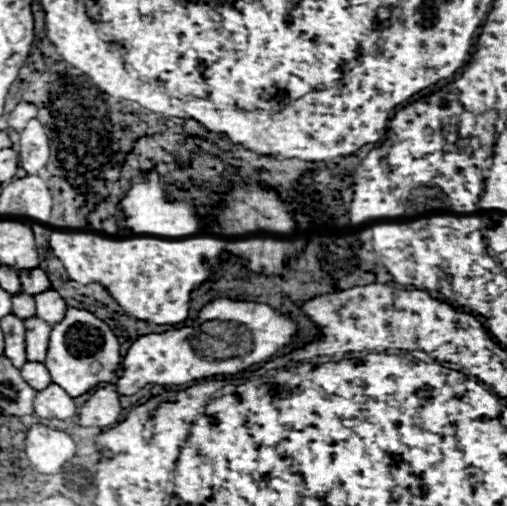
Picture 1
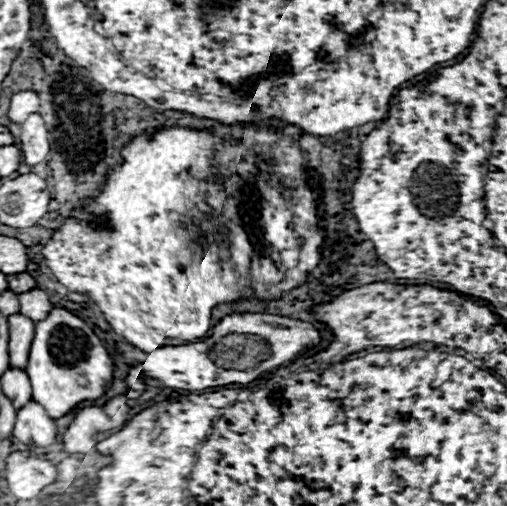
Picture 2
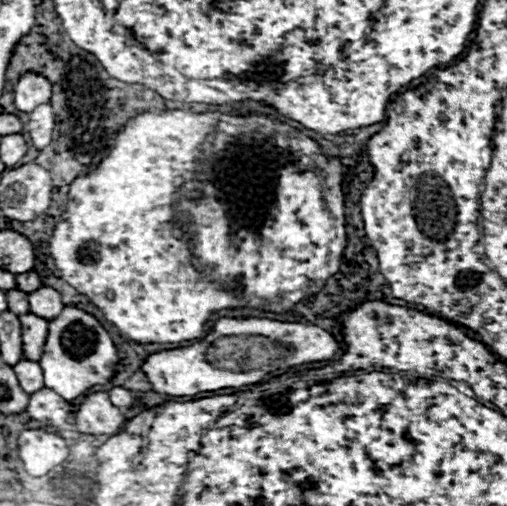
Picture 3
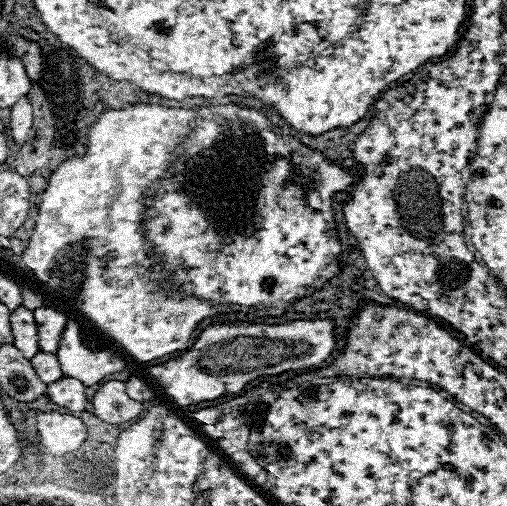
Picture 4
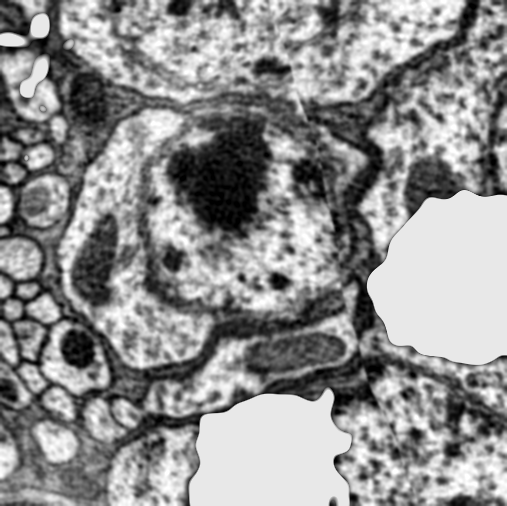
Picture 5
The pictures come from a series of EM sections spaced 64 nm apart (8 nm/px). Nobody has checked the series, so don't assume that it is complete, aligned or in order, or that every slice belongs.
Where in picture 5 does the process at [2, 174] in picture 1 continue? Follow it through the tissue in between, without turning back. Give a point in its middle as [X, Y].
[37, 158]

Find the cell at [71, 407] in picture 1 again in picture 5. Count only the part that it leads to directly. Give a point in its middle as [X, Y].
[59, 402]

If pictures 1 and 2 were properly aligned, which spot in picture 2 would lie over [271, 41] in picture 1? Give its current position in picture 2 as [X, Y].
[266, 37]

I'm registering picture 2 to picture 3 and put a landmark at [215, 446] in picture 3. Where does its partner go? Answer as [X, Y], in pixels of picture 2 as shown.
[225, 438]

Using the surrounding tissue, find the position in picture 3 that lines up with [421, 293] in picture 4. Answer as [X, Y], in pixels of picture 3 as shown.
[431, 296]

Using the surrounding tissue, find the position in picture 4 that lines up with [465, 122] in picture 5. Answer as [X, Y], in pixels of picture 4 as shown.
[450, 129]

